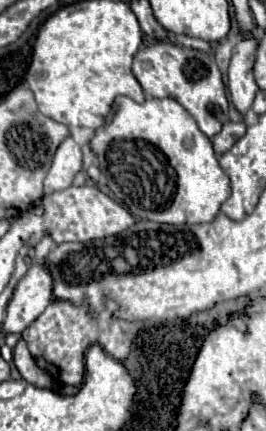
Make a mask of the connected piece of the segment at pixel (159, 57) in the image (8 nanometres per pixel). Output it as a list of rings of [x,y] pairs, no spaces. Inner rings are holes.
[[[154,42],[154,44],[142,46],[134,54],[132,74],[140,82],[146,96],[178,100],[192,114],[192,118],[198,122],[200,130],[208,138],[216,136],[222,130],[222,124],[228,118],[228,100],[224,92],[222,74],[210,54],[194,48],[174,46],[170,42]],[[188,68],[190,68],[190,74],[186,74]]]

